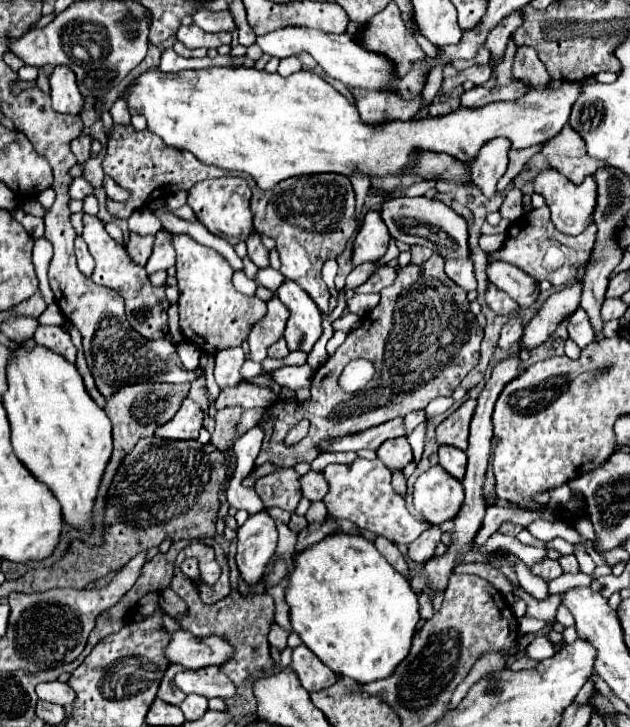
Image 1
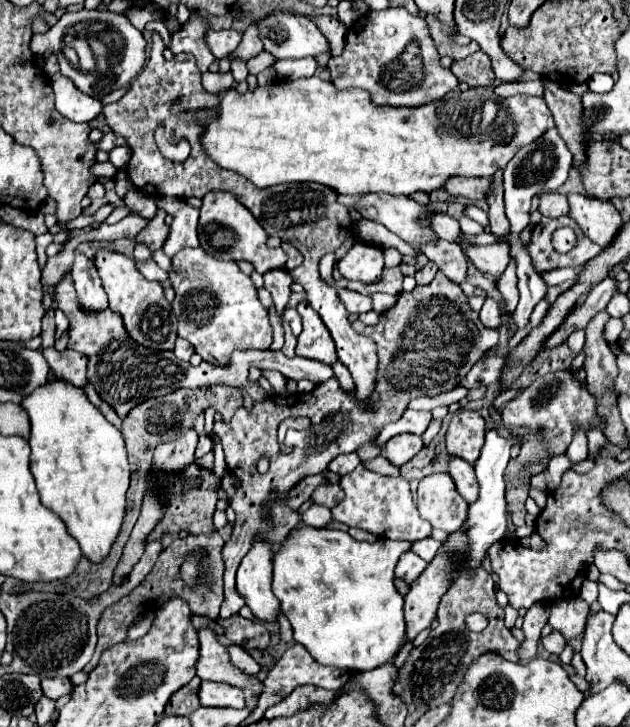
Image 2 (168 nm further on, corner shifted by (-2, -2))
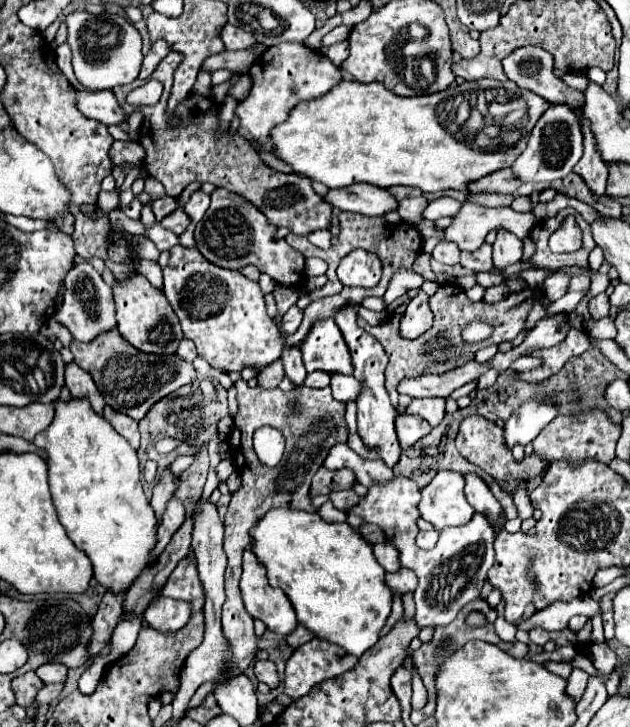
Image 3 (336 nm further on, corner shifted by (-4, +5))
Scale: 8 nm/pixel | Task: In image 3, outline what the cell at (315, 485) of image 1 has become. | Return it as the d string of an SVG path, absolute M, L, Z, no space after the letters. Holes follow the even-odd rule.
M336 491L330 495L330 501L334 503L336 509L348 513L348 509L352 509L356 503L358 503L358 495L354 491Z

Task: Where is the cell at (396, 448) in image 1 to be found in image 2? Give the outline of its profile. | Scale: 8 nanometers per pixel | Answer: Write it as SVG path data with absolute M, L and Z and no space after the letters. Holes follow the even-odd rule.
M402 434L402 436L394 436L392 440L388 440L388 444L384 446L382 454L384 454L394 466L400 468L402 464L410 462L420 450L422 450L422 440L420 440L420 436Z

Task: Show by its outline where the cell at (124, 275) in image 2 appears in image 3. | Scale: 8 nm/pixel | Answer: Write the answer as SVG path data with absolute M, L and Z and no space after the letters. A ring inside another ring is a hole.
M134 273L128 281L118 281L118 285L114 285L112 289L114 289L114 301L116 301L118 331L122 333L122 337L142 353L154 353L154 355L176 353L178 343L184 339L184 335L180 329L178 317L172 311L164 293L152 287L138 273Z

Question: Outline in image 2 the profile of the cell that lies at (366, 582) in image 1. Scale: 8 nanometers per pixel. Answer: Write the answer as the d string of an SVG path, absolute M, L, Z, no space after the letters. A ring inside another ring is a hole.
M300 526L292 530L274 556L272 592L292 624L294 640L304 644L316 662L330 668L364 672L392 662L406 642L404 598L394 586L394 568L398 556L410 546L412 542L392 542L386 538L378 538L374 544L358 542L348 532L328 528Z

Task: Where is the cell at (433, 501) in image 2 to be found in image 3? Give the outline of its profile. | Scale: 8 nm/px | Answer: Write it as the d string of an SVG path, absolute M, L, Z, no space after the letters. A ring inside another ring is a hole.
M440 471L424 489L420 499L420 515L432 523L436 531L446 527L460 527L474 515L472 505L464 497L464 475L454 471Z

